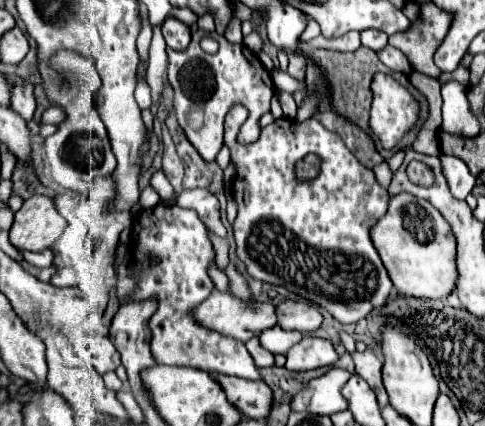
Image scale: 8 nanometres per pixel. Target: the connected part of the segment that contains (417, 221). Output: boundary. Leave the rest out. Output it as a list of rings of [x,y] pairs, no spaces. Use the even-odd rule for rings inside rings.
[[[396,194],[390,198],[388,212],[370,232],[372,242],[390,274],[396,290],[406,298],[442,300],[456,290],[456,240],[446,218],[426,200],[412,194]]]

